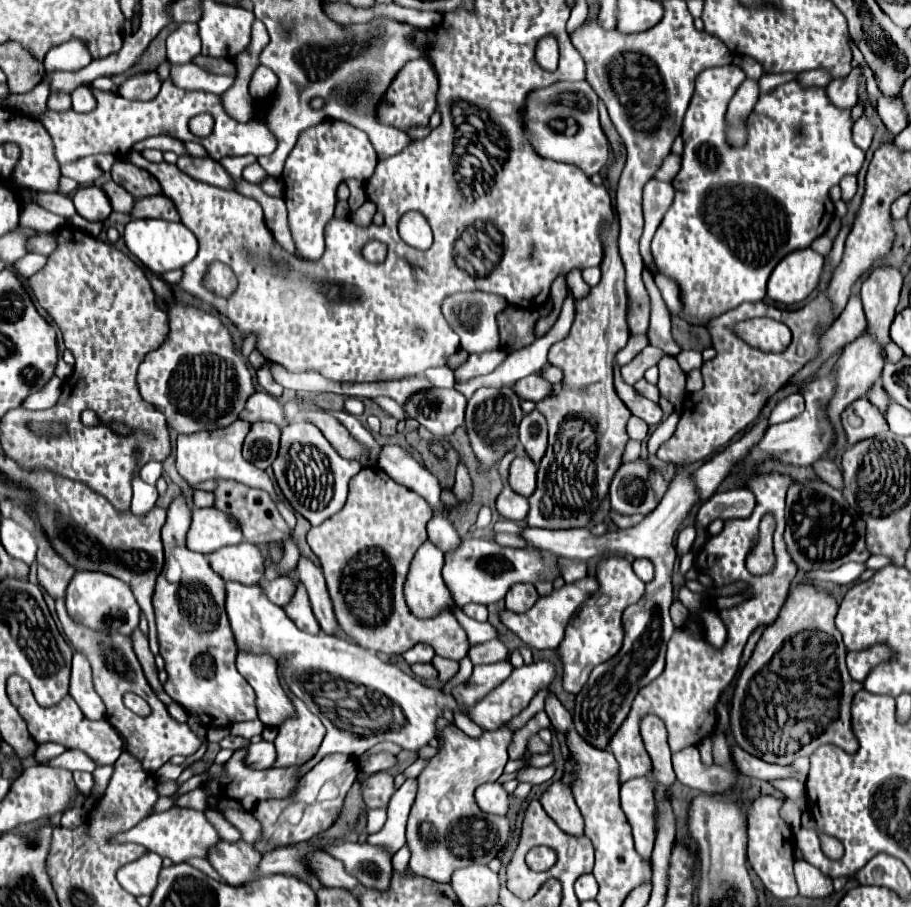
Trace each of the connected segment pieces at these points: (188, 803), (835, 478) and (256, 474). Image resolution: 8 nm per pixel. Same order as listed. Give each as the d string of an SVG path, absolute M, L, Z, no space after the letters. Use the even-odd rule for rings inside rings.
M197 787L197 789L181 795L175 805L177 807L191 807L191 809L205 811L205 789L203 787Z
M819 459L819 461L813 463L813 469L817 471L817 475L819 475L823 481L827 481L829 485L833 485L835 489L841 491L841 489L845 487L843 475L841 475L841 471L837 469L837 465L835 465L833 461L823 461L823 459Z
M239 419L239 421L235 421L235 425L229 425L227 429L219 429L219 433L197 433L197 435L191 433L191 435L177 437L177 471L187 481L191 491L197 491L197 485L205 483L207 479L233 479L233 481L239 481L239 483L249 485L249 487L265 489L267 493L271 493L275 497L275 501L279 505L279 511L283 513L283 519L287 521L287 525L297 525L295 513L289 511L279 501L267 473L261 471L261 469L255 469L255 465L251 465L249 461L245 461L241 457L243 439L247 437L249 429L251 429L251 423Z

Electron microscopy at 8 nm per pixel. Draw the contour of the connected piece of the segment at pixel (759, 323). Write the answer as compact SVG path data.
M771 319L740 322L734 326L734 331L743 341L763 351L777 353L791 343L791 331L783 323Z

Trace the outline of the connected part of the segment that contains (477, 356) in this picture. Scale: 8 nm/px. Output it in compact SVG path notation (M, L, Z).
M497 347L493 351L485 351L485 353L473 353L467 357L467 361L455 371L455 377L459 383L465 383L477 375L487 375L491 371L495 371L503 361L505 361L507 353L505 349Z

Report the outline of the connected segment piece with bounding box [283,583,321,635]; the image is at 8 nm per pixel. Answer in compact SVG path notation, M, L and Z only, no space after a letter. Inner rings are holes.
M299 583L299 591L295 593L295 601L287 607L283 607L285 613L291 617L291 621L295 621L295 625L307 633L313 633L317 635L321 631L313 611L311 611L311 603L309 603L309 597L307 597L307 591L305 587Z

